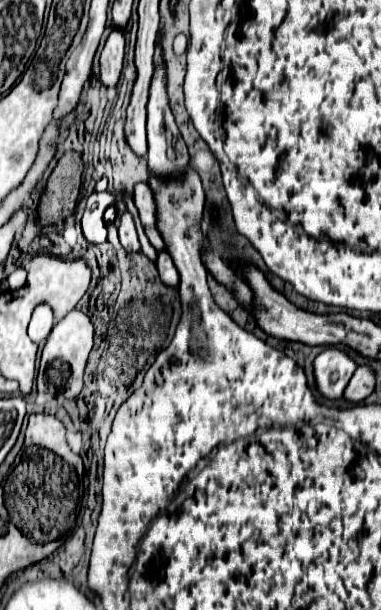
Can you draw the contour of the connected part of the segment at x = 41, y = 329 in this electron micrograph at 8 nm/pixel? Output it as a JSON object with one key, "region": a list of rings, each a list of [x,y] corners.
{"region":[[[39,303],[33,311],[33,317],[31,317],[31,323],[29,323],[29,337],[35,341],[35,343],[41,343],[47,339],[47,333],[53,329],[53,311],[47,303]]]}

